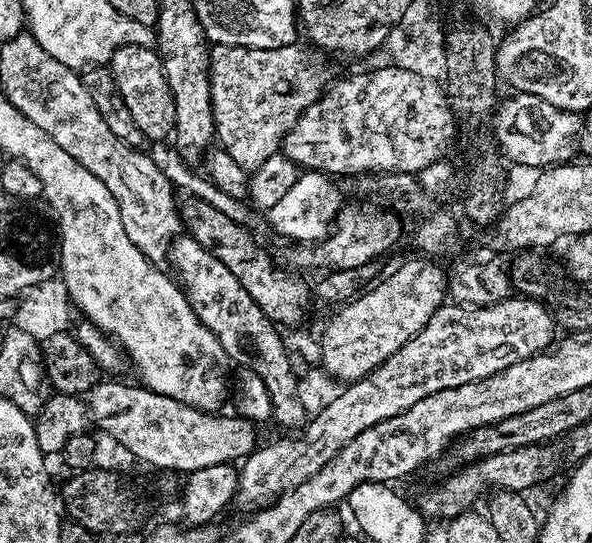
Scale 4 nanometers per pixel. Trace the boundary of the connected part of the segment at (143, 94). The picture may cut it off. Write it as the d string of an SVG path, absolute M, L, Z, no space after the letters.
M127 44L116 49L109 70L142 138L151 143L166 142L176 130L175 101L162 69L160 54L152 46Z

